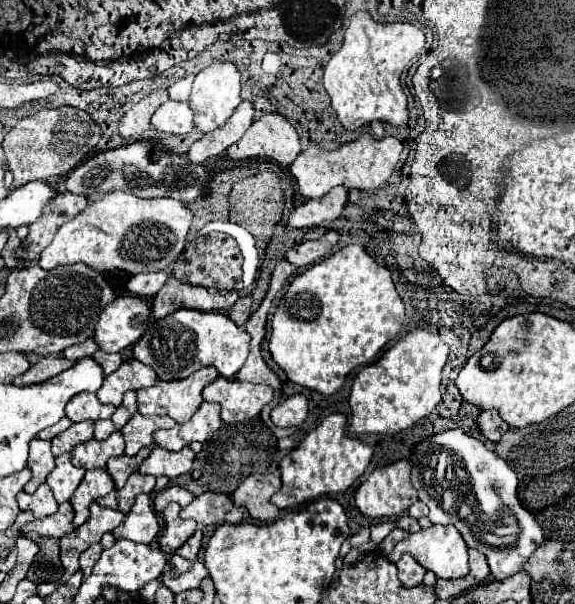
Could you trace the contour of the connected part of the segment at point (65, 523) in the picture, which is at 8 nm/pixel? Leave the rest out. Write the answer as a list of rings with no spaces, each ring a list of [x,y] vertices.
[[[70,502],[60,504],[58,512],[34,522],[28,522],[24,528],[20,528],[20,532],[28,534],[28,532],[38,532],[40,536],[50,536],[50,538],[62,538],[64,534],[72,532],[72,518],[74,518],[74,510]]]

